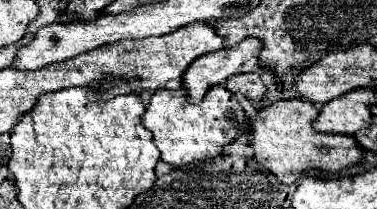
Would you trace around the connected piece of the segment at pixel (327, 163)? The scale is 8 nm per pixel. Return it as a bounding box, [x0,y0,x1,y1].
[249,99,361,185]

